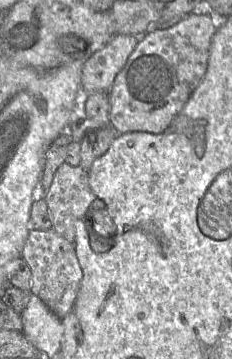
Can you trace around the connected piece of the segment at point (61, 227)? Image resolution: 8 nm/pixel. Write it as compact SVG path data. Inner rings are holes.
M66 163L55 172L43 198L51 215L52 229L71 243L75 241L76 221L86 218L91 205L105 204L90 189L88 172L80 165L72 167Z

